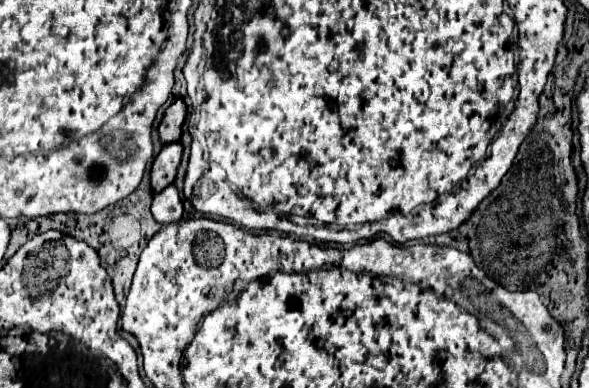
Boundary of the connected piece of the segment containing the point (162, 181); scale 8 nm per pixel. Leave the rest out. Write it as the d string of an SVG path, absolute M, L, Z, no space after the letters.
M180 144L164 146L160 150L160 154L154 158L152 170L150 170L150 186L152 186L154 194L162 192L166 186L170 186L174 182L180 158L182 158L182 146Z

